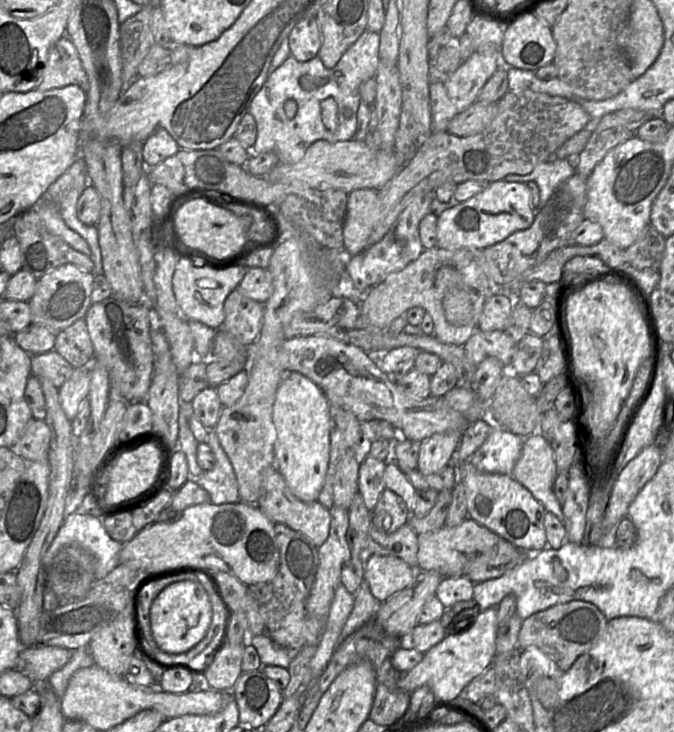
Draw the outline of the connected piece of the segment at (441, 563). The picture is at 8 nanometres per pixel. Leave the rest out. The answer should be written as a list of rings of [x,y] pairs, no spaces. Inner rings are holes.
[[[470,517],[454,527],[443,526],[435,531],[418,535],[418,569],[434,570],[443,577],[464,576],[467,562],[474,562],[476,551],[492,547],[497,537],[488,528]]]

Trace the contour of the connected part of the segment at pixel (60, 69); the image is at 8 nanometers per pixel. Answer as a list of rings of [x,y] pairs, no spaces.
[[[64,35],[50,47],[42,82],[35,90],[46,91],[68,85],[79,86],[84,92],[89,90],[88,76],[77,50],[70,38]]]

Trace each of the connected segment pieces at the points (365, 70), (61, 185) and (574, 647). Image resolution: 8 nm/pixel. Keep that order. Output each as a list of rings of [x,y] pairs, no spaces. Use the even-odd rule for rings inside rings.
[[[366,29],[331,69],[323,65],[318,55],[306,62],[299,62],[292,55],[289,55],[278,68],[269,73],[265,83],[249,105],[248,112],[254,117],[257,126],[255,143],[248,149],[249,157],[250,155],[273,152],[278,157],[278,163],[295,164],[303,158],[308,147],[317,140],[334,143],[353,139],[361,101],[359,86],[365,80],[374,78],[376,75],[380,62],[379,44],[379,33]],[[328,97],[334,98],[338,106],[338,126],[334,131],[328,130],[321,118],[321,102]]]
[[[79,156],[69,169],[48,187],[40,202],[54,204],[66,225],[87,242],[91,251],[90,259],[94,264],[91,273],[95,277],[103,275],[98,229],[96,225],[82,223],[76,212],[77,201],[88,184],[87,167],[84,159]]]
[[[572,600],[554,605],[523,620],[518,634],[518,648],[537,647],[549,655],[560,669],[567,671],[579,656],[597,644],[607,622],[600,609],[590,602]]]

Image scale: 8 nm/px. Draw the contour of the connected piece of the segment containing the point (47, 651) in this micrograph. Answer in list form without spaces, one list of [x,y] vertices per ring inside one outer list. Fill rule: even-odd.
[[[60,646],[22,647],[18,667],[34,683],[47,683],[47,679],[70,659],[71,651]]]

